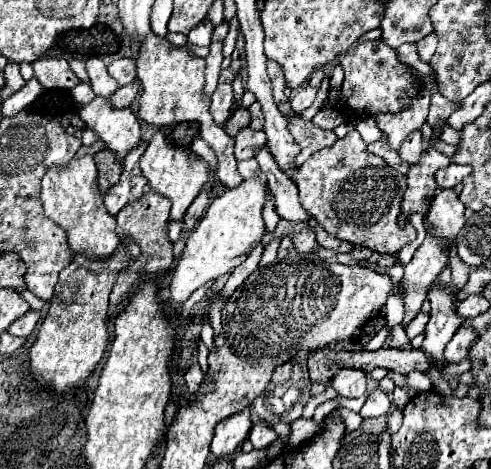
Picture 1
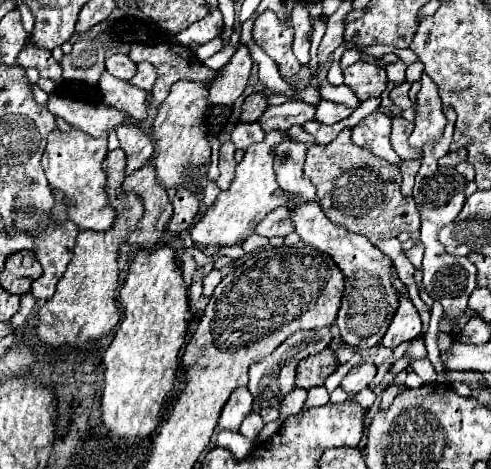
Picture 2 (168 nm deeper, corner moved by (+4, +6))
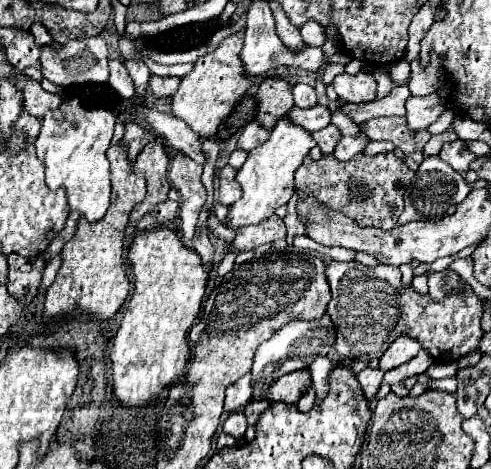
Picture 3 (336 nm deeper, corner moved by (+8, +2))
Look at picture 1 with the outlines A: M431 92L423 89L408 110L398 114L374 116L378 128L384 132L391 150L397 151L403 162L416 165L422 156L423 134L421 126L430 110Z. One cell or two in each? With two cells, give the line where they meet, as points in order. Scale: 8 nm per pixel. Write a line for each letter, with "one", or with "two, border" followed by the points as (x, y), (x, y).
A: two, border (420, 130), (415, 129), (412, 131), (402, 141), (397, 151)

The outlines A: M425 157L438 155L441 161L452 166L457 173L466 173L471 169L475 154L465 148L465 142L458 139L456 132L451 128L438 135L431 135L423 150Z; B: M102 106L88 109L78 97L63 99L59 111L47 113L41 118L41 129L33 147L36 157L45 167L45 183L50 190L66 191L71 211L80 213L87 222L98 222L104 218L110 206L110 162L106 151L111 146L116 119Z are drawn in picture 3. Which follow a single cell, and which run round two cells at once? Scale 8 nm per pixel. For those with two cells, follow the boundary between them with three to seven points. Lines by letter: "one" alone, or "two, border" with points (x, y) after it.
A: two, border (459, 139), (444, 143), (438, 154)
B: one

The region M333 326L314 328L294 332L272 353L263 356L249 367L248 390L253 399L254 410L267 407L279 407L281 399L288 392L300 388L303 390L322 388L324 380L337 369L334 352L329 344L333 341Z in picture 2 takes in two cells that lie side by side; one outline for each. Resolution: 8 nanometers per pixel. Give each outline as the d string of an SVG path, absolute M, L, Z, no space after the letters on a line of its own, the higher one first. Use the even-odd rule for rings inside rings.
M333 326L314 328L294 332L282 344L278 345L272 353L263 356L249 367L248 390L253 399L254 410L267 407L279 407L281 399L288 395L288 392L295 390L295 378L297 364L302 359L308 358L329 348L333 341L335 330Z
M330 347L318 354L309 355L297 364L295 388L306 391L314 387L322 388L324 380L336 369L334 352Z

